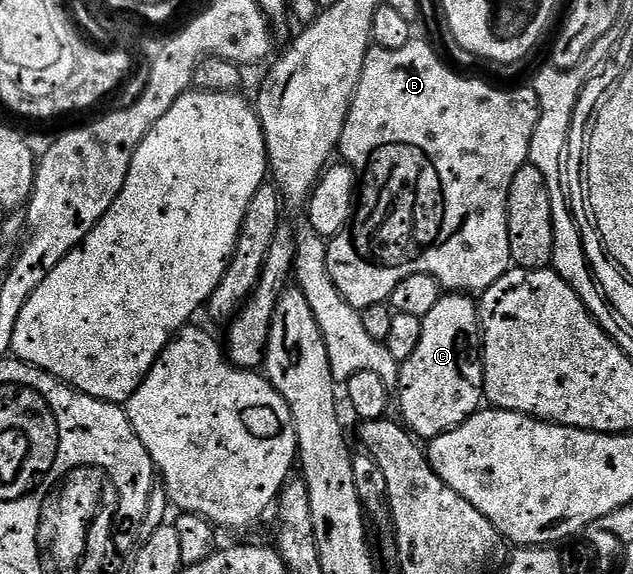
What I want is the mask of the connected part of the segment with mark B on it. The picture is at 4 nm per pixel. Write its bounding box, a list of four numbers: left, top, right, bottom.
[327,39,540,311]

